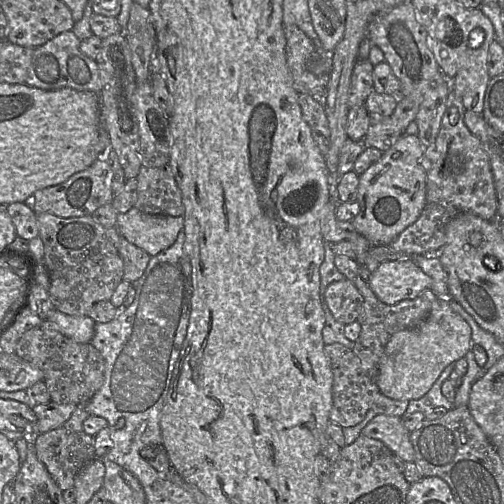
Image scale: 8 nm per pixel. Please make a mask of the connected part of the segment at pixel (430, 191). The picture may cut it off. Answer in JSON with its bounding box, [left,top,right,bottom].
[390,89,498,256]

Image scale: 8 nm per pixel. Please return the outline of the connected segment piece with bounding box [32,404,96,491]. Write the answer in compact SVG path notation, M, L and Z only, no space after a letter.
M86 404L77 405L75 411L63 425L32 438L38 459L45 465L62 491L73 487L78 472L96 458L94 436L88 435L83 430L83 423L89 416Z

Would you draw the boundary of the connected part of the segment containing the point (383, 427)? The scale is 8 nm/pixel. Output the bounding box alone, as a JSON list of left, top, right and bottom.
[361,414,415,462]

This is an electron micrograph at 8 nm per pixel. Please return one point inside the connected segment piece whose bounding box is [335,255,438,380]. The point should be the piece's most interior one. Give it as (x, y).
(379, 321)

